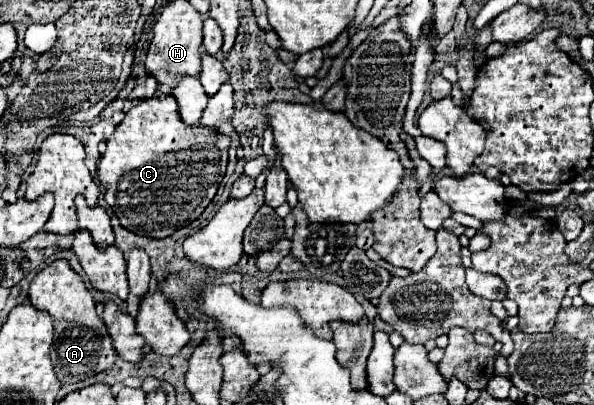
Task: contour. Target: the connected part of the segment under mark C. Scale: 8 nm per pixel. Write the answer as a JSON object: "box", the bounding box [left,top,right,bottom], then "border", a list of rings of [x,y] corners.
{"box":[98,91,228,237],"border":[[[158,91],[158,95],[154,97],[138,99],[108,139],[106,151],[98,163],[98,179],[106,189],[106,203],[120,219],[122,227],[146,237],[168,237],[176,229],[200,217],[200,213],[212,201],[226,173],[228,147],[228,135],[204,125],[186,125],[178,113],[178,103],[170,93]]]}

